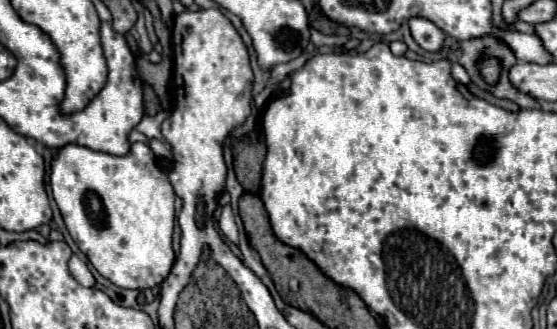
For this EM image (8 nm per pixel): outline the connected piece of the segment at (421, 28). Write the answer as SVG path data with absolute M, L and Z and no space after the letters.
M414 17L408 21L410 25L410 33L414 37L414 41L426 49L426 51L438 51L444 45L444 31L438 29L432 21L422 19L422 17Z

